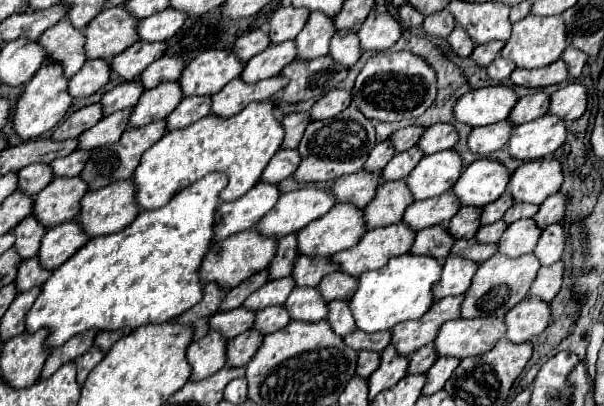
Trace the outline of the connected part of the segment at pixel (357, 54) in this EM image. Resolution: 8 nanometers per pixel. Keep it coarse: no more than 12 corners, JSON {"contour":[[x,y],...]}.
{"contour":[[353,30],[337,32],[331,40],[331,58],[353,66],[361,58]]}

